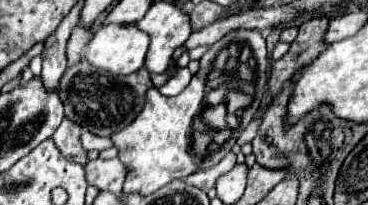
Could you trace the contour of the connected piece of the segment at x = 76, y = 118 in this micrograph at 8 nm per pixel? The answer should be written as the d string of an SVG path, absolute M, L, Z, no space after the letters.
M81 60L73 68L67 68L61 78L61 100L65 106L65 116L97 136L111 136L113 132L129 126L145 104L145 94L153 88L151 76L145 68L129 76L111 76L93 68L89 62Z

